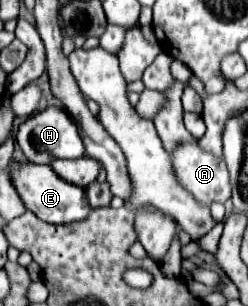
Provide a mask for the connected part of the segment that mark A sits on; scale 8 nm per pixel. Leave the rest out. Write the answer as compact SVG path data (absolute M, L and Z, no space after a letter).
M184 142L170 152L170 160L172 160L172 168L174 168L174 176L176 176L178 184L184 186L184 190L188 194L192 194L200 206L210 208L214 202L224 204L230 198L232 188L230 188L228 168L226 168L226 162L222 156L202 150L198 142Z

